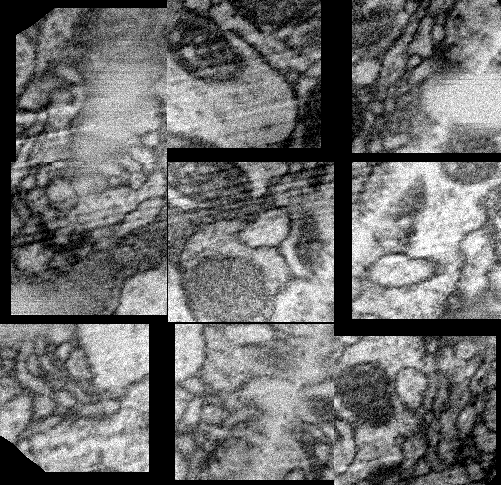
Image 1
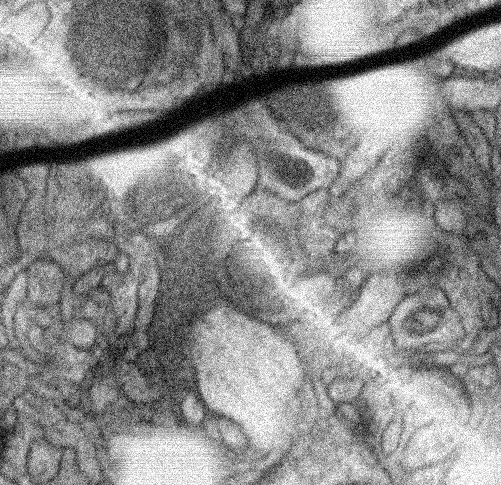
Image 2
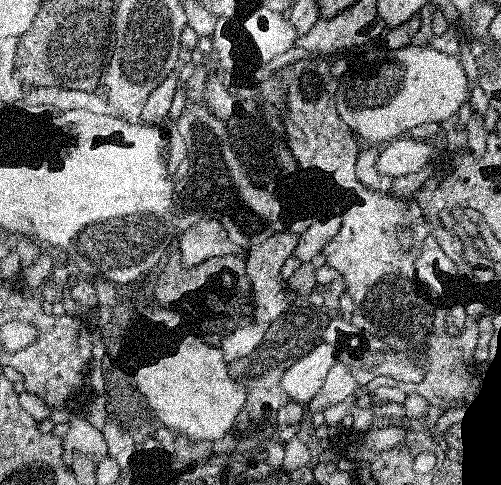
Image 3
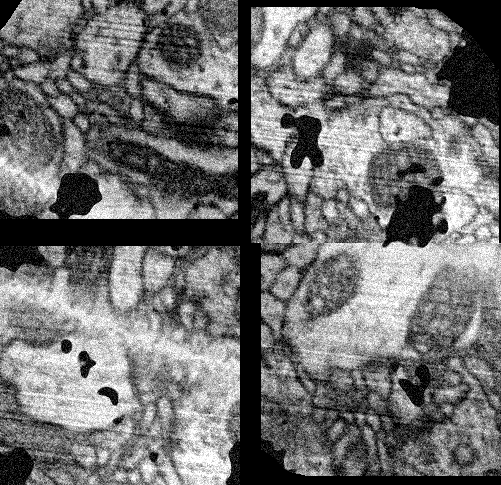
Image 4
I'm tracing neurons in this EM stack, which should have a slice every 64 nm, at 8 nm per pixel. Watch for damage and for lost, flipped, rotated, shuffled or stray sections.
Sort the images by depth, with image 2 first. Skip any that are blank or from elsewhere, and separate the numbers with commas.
2, 1, 4, 3

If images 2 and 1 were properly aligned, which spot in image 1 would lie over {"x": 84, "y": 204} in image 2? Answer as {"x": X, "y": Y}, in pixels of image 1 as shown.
{"x": 151, "y": 135}

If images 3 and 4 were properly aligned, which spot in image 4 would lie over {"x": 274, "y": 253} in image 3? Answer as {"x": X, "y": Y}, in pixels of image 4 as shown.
{"x": 277, "y": 224}

